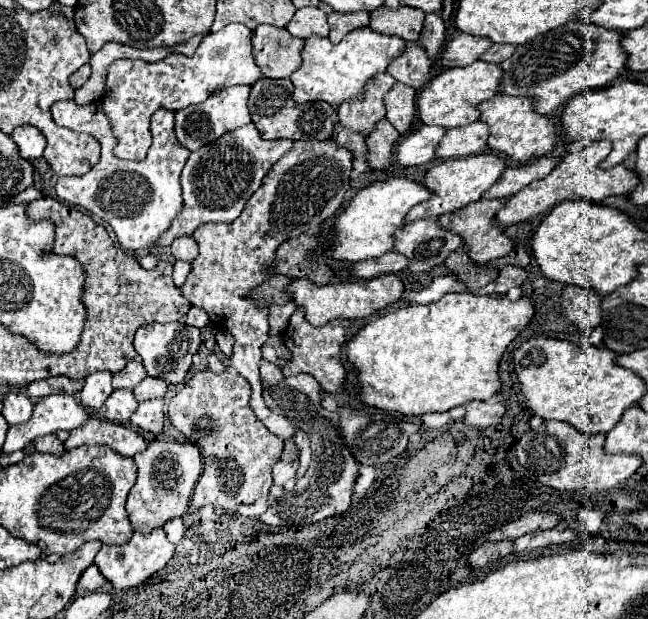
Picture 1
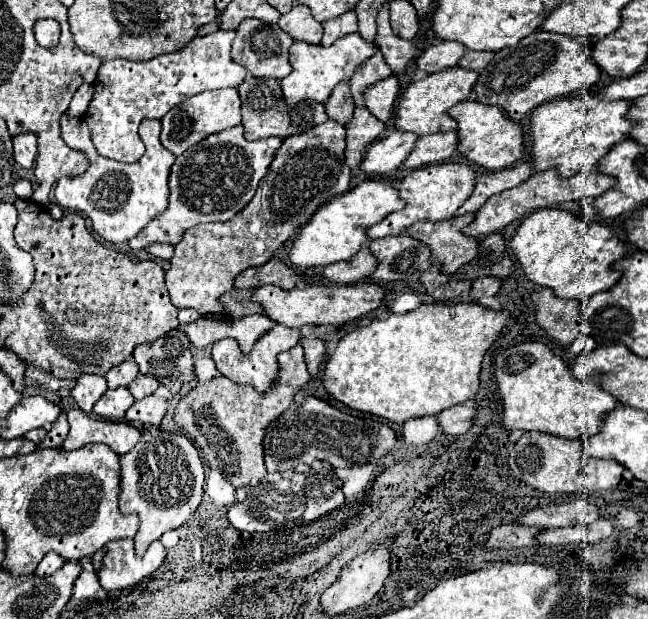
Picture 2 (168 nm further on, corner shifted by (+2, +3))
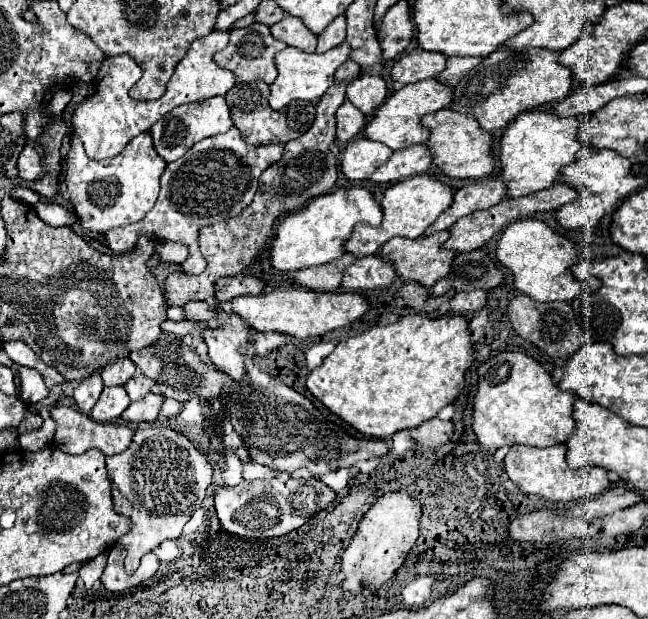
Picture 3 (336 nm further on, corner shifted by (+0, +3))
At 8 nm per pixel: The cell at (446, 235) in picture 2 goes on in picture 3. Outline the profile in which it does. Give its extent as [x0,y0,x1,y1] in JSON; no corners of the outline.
[380,229,456,287]

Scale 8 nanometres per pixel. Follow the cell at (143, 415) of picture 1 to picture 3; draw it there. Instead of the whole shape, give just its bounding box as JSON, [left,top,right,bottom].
[122,393,164,423]

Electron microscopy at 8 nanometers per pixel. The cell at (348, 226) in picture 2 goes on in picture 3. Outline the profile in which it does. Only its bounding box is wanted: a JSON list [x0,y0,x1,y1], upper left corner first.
[270,187,382,271]

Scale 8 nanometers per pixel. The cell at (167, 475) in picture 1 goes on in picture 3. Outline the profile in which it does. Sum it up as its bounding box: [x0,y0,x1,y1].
[106,427,212,573]

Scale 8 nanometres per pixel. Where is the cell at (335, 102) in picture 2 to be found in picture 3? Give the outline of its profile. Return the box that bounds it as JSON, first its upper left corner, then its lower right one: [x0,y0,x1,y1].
[335,62,360,82]

